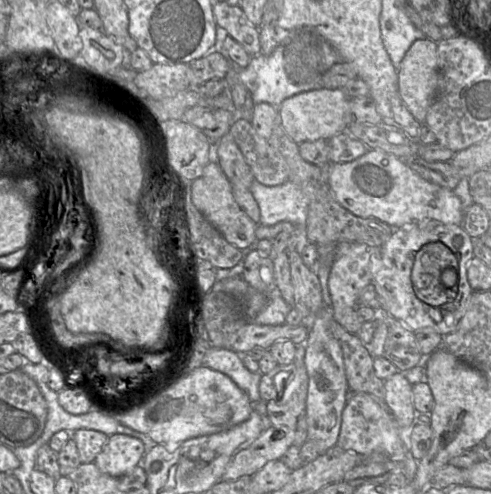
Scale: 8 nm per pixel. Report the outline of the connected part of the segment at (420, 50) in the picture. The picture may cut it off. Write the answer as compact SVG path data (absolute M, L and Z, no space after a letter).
M428 38L416 40L397 71L399 95L420 124L425 124L437 92L437 43Z

